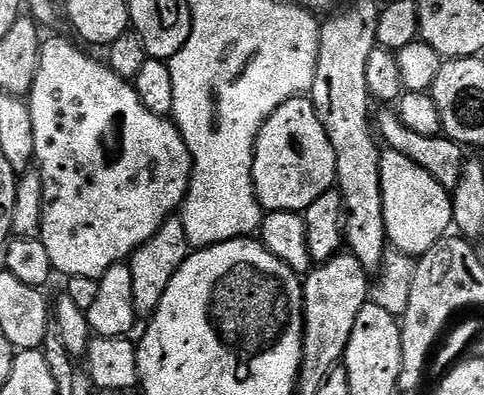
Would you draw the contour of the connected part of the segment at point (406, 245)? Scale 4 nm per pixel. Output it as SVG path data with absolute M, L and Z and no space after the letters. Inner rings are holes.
M384 149L379 156L381 168L381 200L385 214L387 241L401 253L421 256L433 248L452 229L451 194L425 168L413 164L409 156Z

